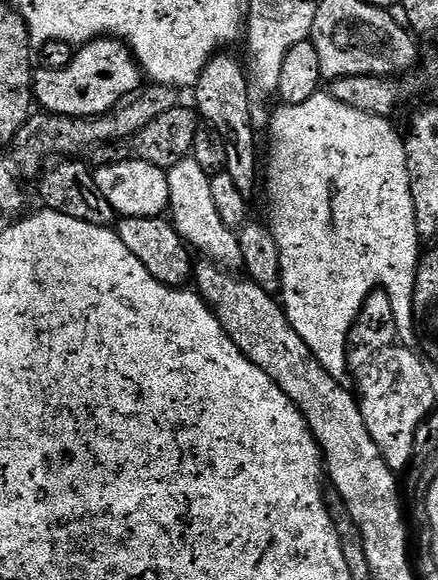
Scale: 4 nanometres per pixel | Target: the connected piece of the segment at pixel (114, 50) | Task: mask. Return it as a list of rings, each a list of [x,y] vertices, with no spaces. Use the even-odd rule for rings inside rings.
[[[103,36],[85,43],[75,53],[72,64],[59,70],[35,69],[34,101],[47,114],[67,114],[69,118],[92,118],[96,114],[109,114],[123,100],[137,95],[144,82],[144,74],[140,69],[131,49],[125,42]]]

